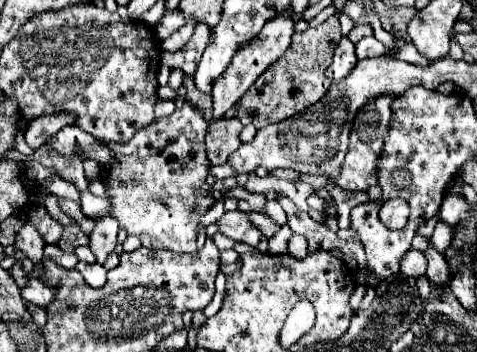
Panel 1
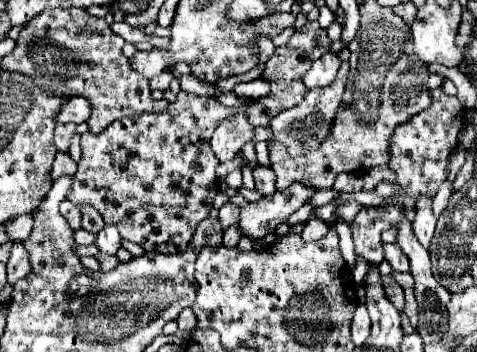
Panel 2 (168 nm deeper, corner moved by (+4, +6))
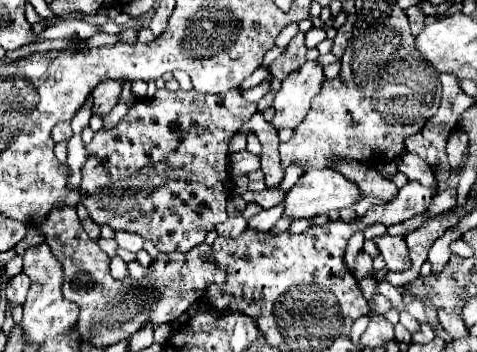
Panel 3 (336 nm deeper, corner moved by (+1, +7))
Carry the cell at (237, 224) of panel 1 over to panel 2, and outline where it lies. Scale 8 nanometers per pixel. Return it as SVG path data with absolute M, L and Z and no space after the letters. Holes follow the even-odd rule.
M295 181L285 191L275 191L257 203L249 203L241 209L239 227L247 237L265 237L275 233L277 225L287 223L287 219L313 197L315 189L307 183Z

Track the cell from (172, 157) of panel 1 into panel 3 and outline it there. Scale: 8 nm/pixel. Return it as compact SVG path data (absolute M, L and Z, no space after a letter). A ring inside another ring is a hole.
M156 90L156 94L152 98L142 98L134 108L130 108L130 112L124 116L124 120L120 120L120 124L112 130L98 130L92 138L92 142L86 146L86 164L82 168L82 204L86 206L90 218L96 224L108 224L112 230L126 230L132 234L140 234L142 238L150 240L160 252L188 252L192 246L202 244L206 234L210 230L214 230L214 226L218 222L226 220L226 200L230 196L230 176L228 176L228 140L236 134L238 128L242 128L242 124L256 112L256 104L246 102L238 90L230 90L226 92L226 96L212 96L212 94L200 94L200 92L170 92L170 90Z

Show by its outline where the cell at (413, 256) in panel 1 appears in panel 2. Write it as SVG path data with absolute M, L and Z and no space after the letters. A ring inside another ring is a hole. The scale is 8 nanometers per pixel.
M385 243L383 253L395 271L409 271L409 259L395 243Z

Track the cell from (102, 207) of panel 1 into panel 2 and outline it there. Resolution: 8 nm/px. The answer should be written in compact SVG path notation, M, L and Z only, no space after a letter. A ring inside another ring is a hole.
M59 151L59 153L55 155L55 163L53 163L53 179L61 177L61 175L73 175L73 173L75 173L75 165L77 165L77 163L71 159L69 153Z

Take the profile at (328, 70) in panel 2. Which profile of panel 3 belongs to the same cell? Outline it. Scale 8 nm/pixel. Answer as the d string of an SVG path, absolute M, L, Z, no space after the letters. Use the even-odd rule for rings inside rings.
M306 62L282 80L282 88L274 98L274 128L296 128L310 110L312 98L322 88L324 66L320 62Z

